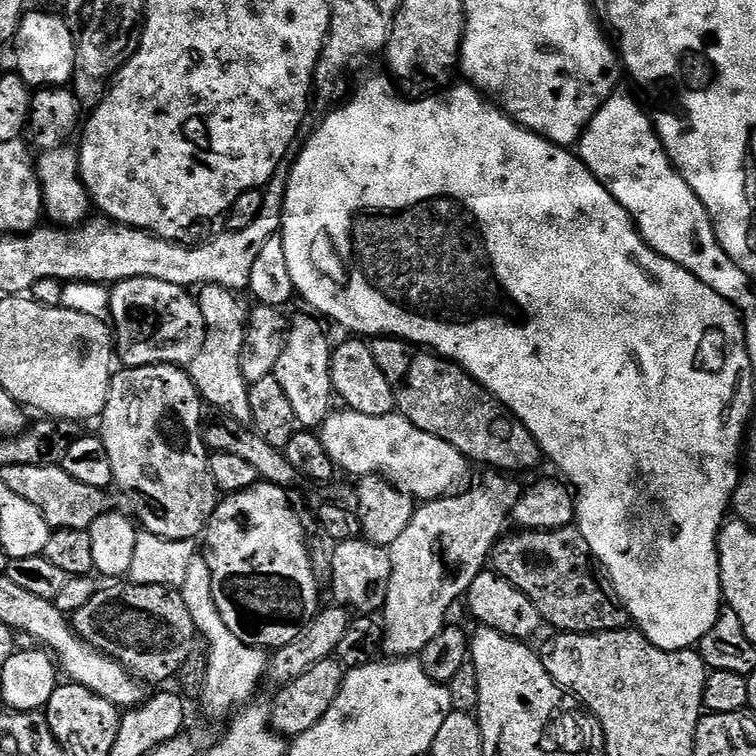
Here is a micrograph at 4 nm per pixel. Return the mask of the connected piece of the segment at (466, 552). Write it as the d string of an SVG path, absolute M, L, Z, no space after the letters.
M472 488L469 492L459 492L442 496L439 500L430 500L421 503L417 507L415 514L410 518L410 526L406 526L406 530L402 530L398 542L390 545L390 566L392 567L390 570L390 590L386 590L386 602L382 609L382 627L384 630L384 645L382 648L389 657L419 657L420 651L449 623L448 611L455 606L456 599L459 596L461 599L467 593L469 586L474 582L474 578L478 578L478 574L485 571L486 565L489 563L492 555L492 550L495 548L497 540L500 539L502 533L505 531L504 520L506 524L510 516L510 508L507 503L504 505L504 496L502 493L495 492L492 488Z

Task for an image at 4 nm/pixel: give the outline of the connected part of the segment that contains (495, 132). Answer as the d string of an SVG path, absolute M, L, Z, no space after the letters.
M384 76L370 77L349 104L333 107L320 128L313 130L296 161L295 156L291 161L282 235L296 296L304 299L313 313L329 316L334 323L341 324L348 331L345 333L360 338L392 336L406 340L466 369L524 423L540 444L541 453L564 471L563 479L574 489L575 523L582 538L590 542L596 563L628 612L631 623L650 643L667 652L697 645L722 611L716 538L726 520L724 511L729 511L736 492L746 425L753 419L754 365L744 343L740 313L722 294L714 294L706 282L694 278L690 270L652 249L640 236L628 211L594 178L575 151L559 148L546 138L527 132L467 82L460 82L457 88L449 87L448 100L416 98L412 101L396 96L393 81Z

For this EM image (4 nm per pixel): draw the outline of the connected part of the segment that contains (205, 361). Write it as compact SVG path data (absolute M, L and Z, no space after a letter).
M210 284L199 289L198 303L204 323L204 341L186 371L200 392L200 399L209 409L230 414L230 418L238 418L238 422L251 425L249 385L242 374L242 346L248 329L249 309L244 308L240 299L237 293L222 286Z

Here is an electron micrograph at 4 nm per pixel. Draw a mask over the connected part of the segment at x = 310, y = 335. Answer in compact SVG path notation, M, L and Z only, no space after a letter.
M315 315L300 316L291 321L284 349L274 375L286 393L286 399L294 409L297 425L304 430L316 430L323 424L324 419L333 411L334 393L332 391L332 350L328 344L328 336L321 321Z

